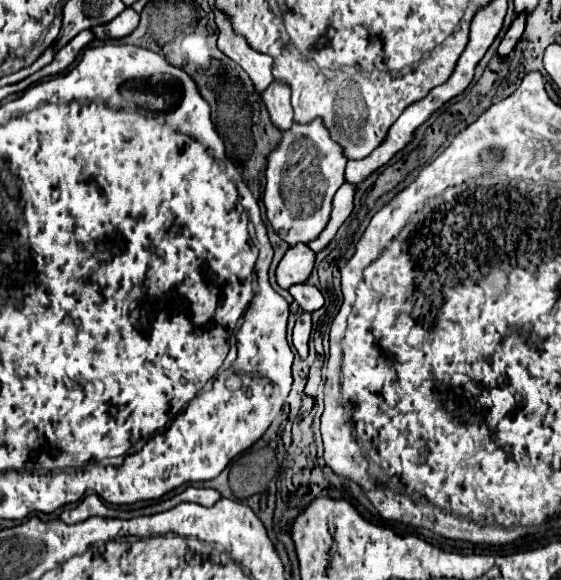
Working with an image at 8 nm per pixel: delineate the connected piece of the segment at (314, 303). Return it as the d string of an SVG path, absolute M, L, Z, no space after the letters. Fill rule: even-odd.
M296 284L290 288L290 294L294 296L294 300L298 302L298 306L304 310L304 312L314 312L318 308L324 306L324 296L322 292L312 286L312 284Z

